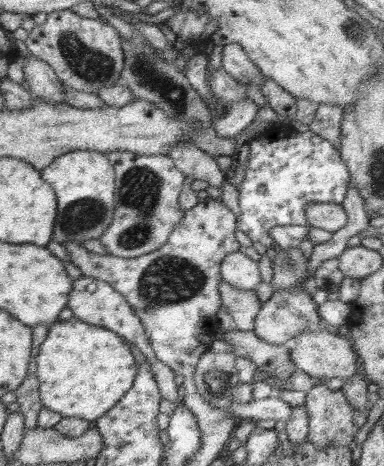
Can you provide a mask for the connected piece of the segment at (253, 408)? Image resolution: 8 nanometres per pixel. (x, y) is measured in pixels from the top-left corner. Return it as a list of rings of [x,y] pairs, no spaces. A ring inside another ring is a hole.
[[[271,395],[262,400],[254,399],[248,404],[238,404],[238,402],[230,402],[230,409],[234,415],[238,416],[238,420],[273,420],[278,422],[286,422],[292,414],[292,408],[289,404],[281,400],[277,395]]]

